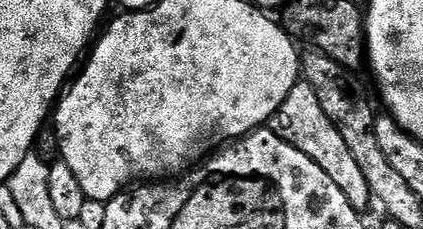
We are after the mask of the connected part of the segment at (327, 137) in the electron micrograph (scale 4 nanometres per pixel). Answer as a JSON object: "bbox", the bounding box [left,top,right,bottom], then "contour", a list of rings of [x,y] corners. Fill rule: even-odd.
{"bbox":[269,82,372,212],"contour":[[[296,82],[293,92],[285,96],[285,104],[281,104],[281,108],[277,108],[272,116],[269,128],[277,136],[281,136],[281,140],[293,144],[297,152],[305,152],[305,156],[309,156],[309,160],[313,160],[313,164],[317,164],[321,172],[325,172],[329,180],[333,180],[333,184],[337,184],[337,188],[345,192],[345,200],[349,200],[355,210],[363,212],[367,205],[372,205],[371,189],[365,175],[361,173],[357,160],[353,160],[353,152],[349,152],[345,139],[341,137],[341,132],[337,132],[333,120],[325,116],[325,111],[321,109],[321,103],[308,82]]]}

